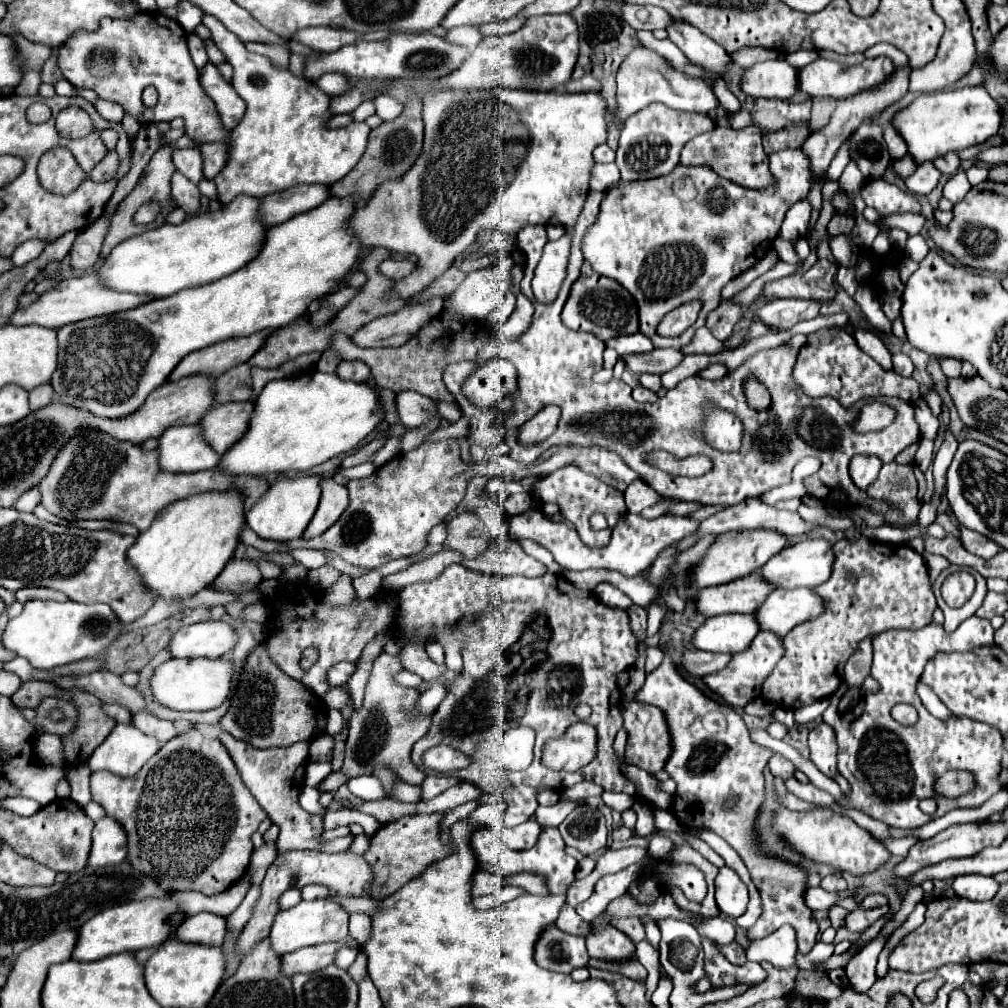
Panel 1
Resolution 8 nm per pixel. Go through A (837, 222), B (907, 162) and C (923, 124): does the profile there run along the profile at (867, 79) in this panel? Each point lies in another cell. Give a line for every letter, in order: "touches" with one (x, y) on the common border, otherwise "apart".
A: apart
B: apart
C: apart

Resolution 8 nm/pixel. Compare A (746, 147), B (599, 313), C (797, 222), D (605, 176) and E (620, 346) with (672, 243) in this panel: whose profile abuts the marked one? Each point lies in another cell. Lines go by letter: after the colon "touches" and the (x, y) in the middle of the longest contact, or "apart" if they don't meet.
A: touches (732, 180)
B: touches (627, 290)
C: touches (785, 215)
D: touches (612, 183)
E: touches (648, 337)

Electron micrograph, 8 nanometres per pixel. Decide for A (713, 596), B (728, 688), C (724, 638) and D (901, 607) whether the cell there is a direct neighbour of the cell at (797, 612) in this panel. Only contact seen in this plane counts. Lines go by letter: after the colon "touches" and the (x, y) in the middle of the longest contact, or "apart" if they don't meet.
A: touches (766, 598)
B: touches (772, 631)
C: touches (757, 620)
D: touches (812, 618)

